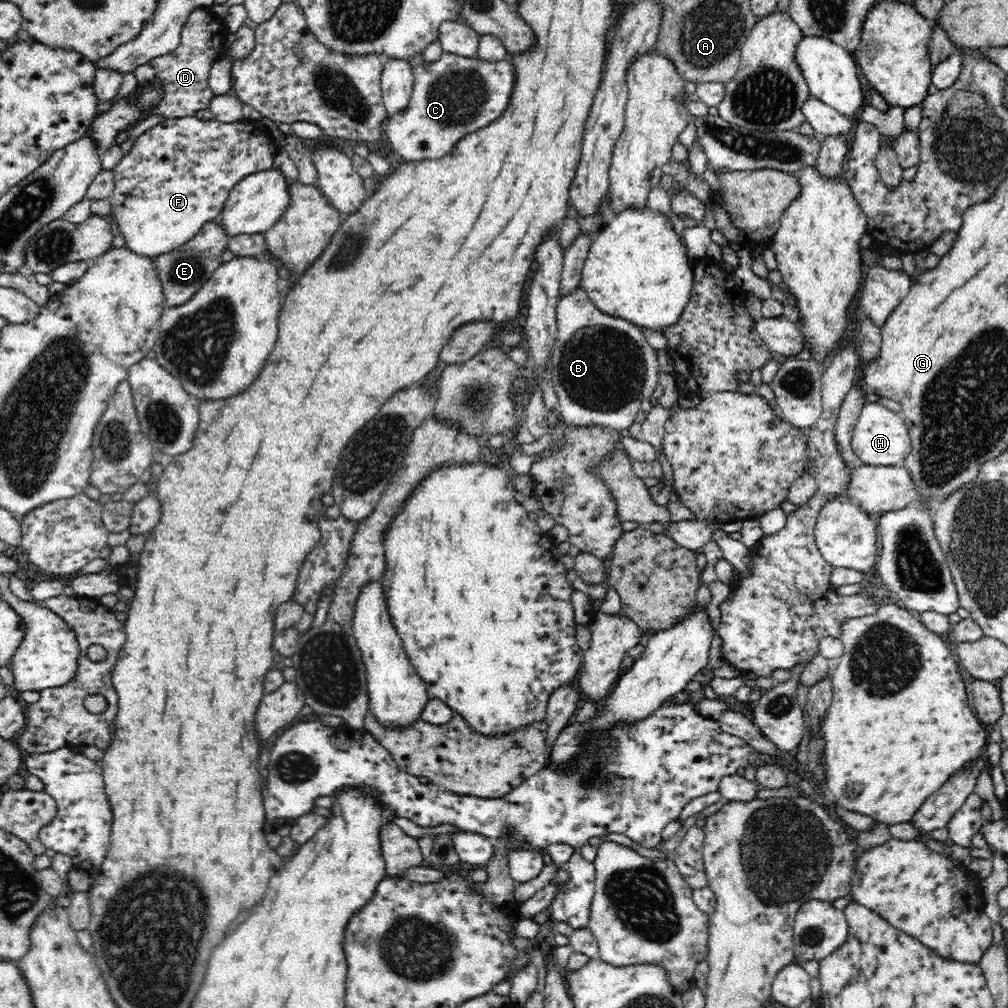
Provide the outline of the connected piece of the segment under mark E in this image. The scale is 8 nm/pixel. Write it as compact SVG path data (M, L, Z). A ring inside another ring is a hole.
M214 220L204 224L200 232L183 246L155 258L160 280L163 282L166 308L180 306L192 300L198 289L219 268L222 254L228 248L228 240L229 236L225 234L220 222Z

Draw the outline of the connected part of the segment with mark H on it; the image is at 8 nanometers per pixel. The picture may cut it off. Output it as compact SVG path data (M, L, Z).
M874 402L866 403L862 407L852 435L852 448L864 465L897 466L903 464L912 450L908 425L901 414L884 405Z

